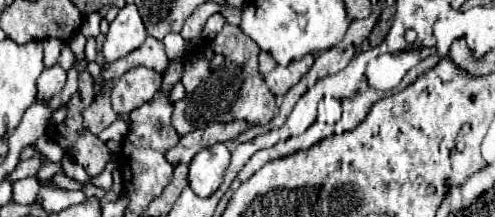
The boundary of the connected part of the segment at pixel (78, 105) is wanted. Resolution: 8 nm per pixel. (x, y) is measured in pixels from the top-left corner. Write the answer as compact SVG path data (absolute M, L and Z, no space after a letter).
M87 70L79 72L79 88L77 92L71 96L71 100L63 106L59 106L57 110L51 112L51 118L49 118L49 136L63 148L67 154L70 154L75 158L75 162L79 162L85 172L93 178L93 176L99 176L105 168L105 164L109 162L111 154L107 150L107 146L95 136L91 134L89 130L83 130L81 133L81 122L83 122L83 110L91 106L91 102L95 100L95 90L93 90L93 80L91 80L91 74Z

